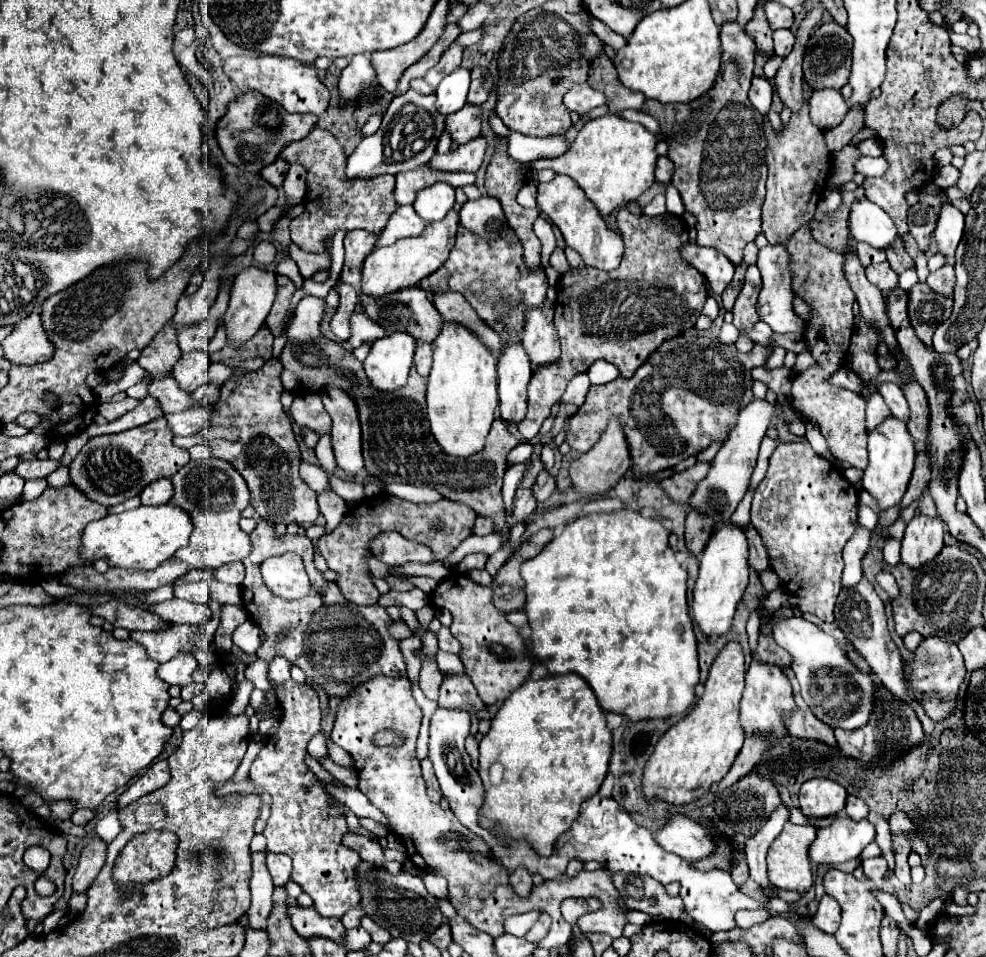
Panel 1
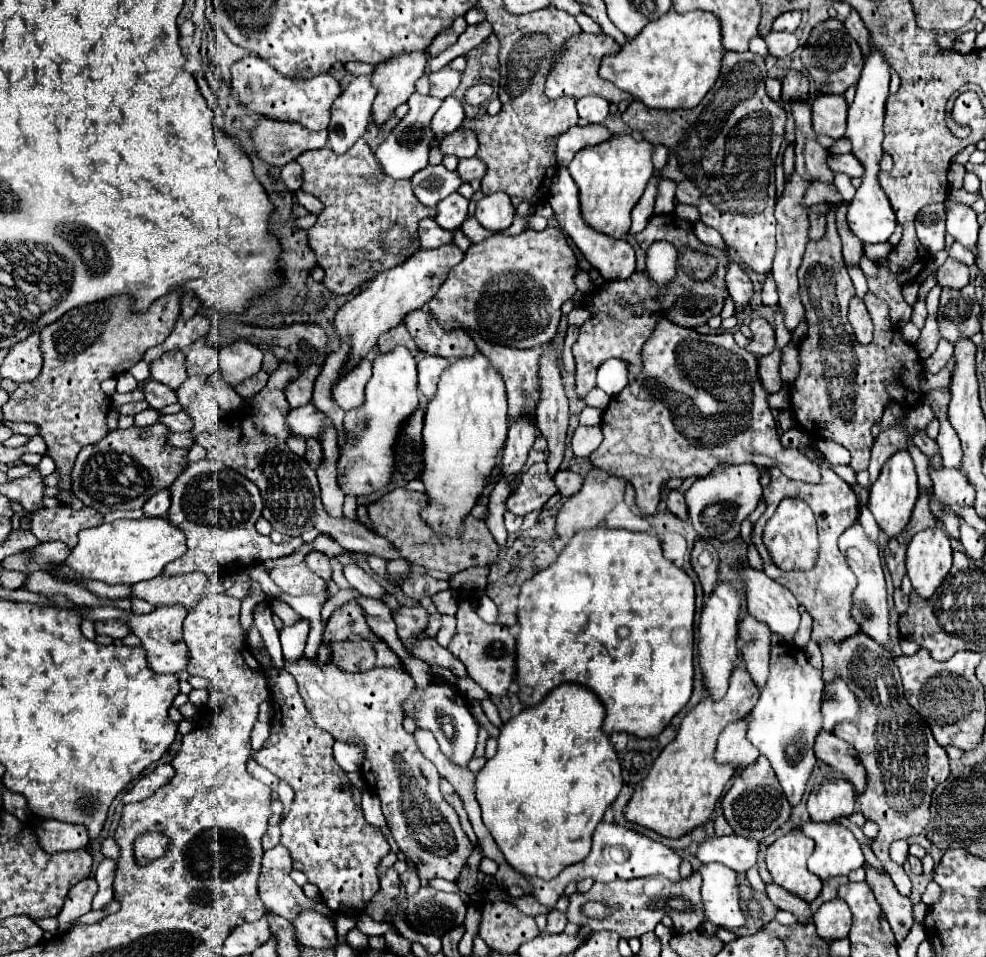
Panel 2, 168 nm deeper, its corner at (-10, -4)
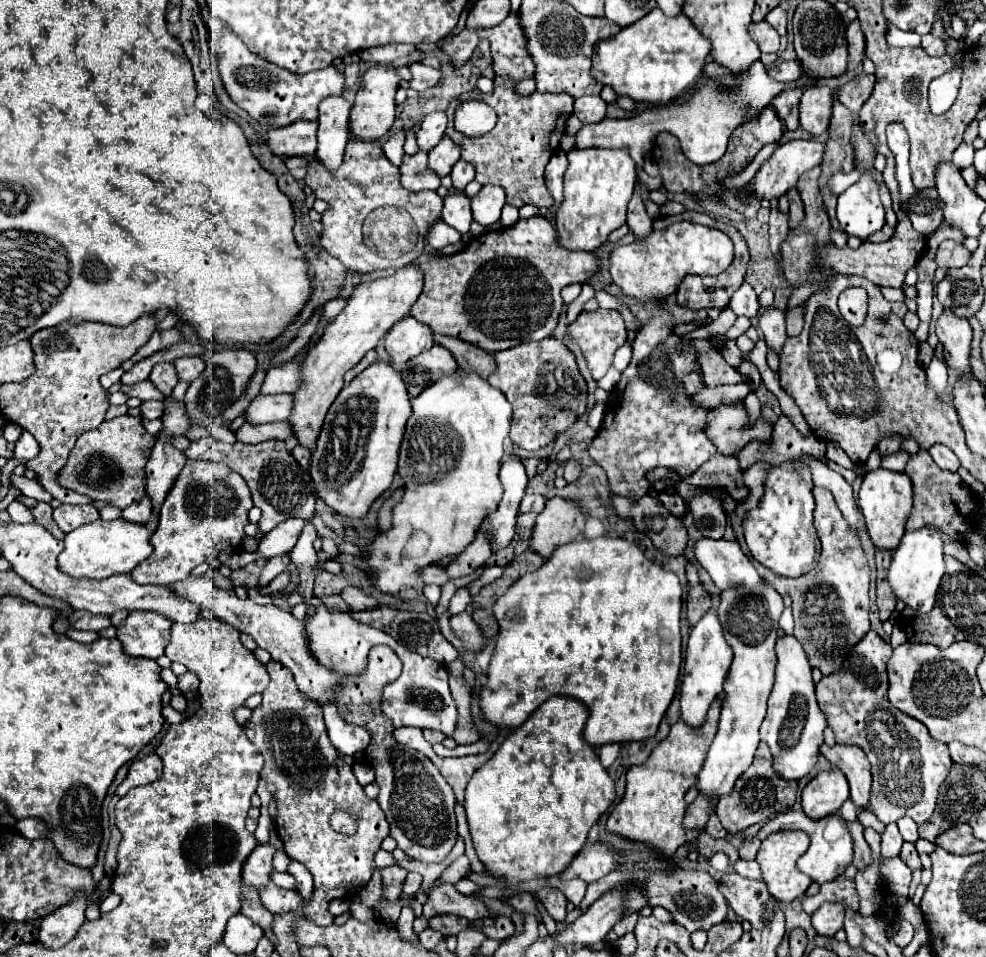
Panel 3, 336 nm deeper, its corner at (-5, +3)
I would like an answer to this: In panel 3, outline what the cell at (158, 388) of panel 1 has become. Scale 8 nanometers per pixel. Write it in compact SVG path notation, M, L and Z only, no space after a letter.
M150 379L140 381L140 383L134 383L134 385L122 383L120 391L126 393L128 397L138 397L138 399L142 399L142 401L148 401L148 399L164 399L164 395L158 393L158 389L152 385Z

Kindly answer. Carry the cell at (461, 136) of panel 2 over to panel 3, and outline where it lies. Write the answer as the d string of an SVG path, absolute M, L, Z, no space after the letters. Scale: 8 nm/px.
M444 137L430 153L428 153L428 169L430 171L434 171L438 177L446 177L450 171L452 171L452 167L454 167L454 163L460 159L460 147L454 143L454 141L450 141L448 137Z

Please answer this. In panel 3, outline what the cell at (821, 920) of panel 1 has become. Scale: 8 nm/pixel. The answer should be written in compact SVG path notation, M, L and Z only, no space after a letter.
M824 903L818 911L812 913L812 927L818 935L834 937L844 925L844 907L840 903Z

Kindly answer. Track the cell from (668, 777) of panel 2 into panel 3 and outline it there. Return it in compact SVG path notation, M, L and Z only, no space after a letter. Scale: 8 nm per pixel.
M714 701L708 711L708 721L700 729L688 729L686 725L682 725L682 721L674 723L668 737L652 749L648 761L626 771L626 791L622 801L610 813L606 821L606 831L648 845L656 849L658 857L662 859L672 859L680 845L696 839L696 831L686 831L682 827L682 819L686 813L684 795L696 783L698 769L706 759L706 749L710 747L710 741L718 731L718 721L720 701Z

